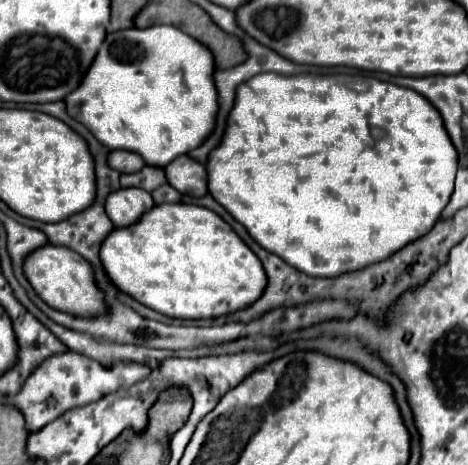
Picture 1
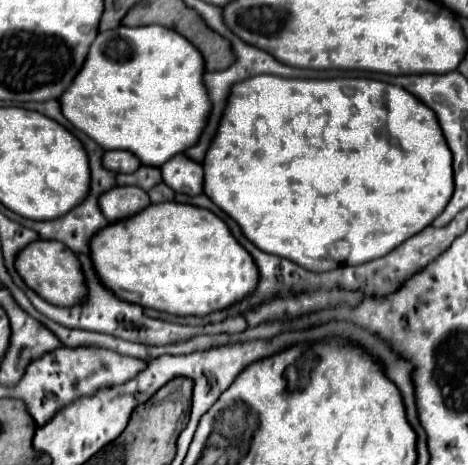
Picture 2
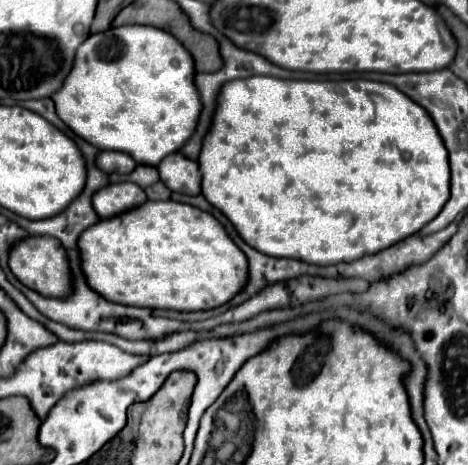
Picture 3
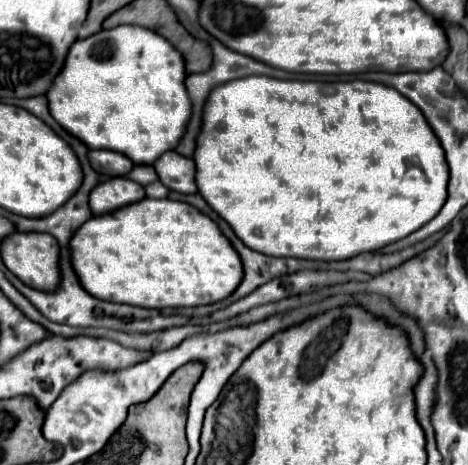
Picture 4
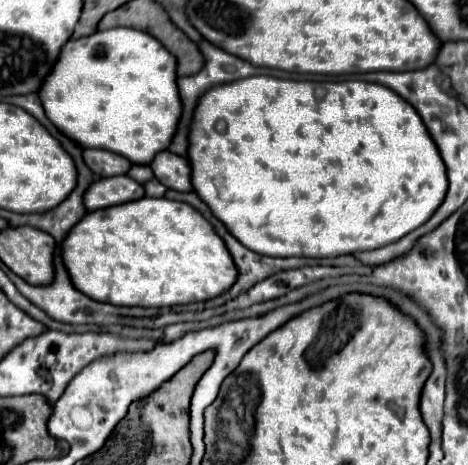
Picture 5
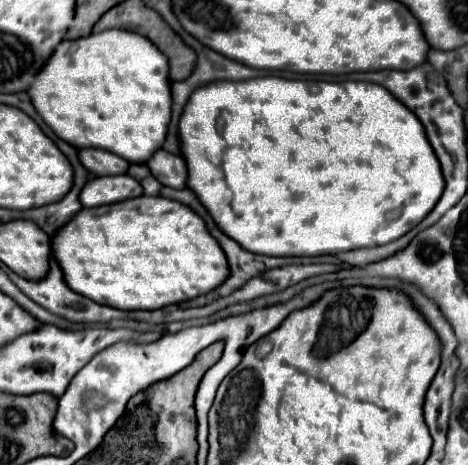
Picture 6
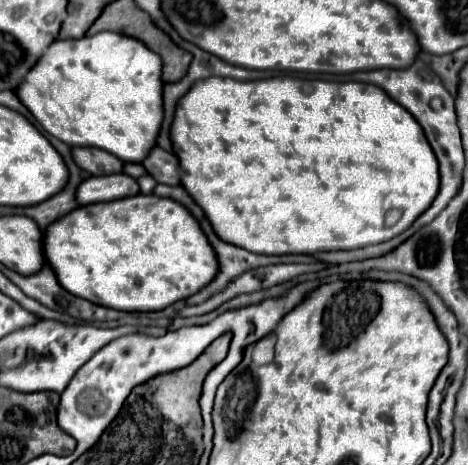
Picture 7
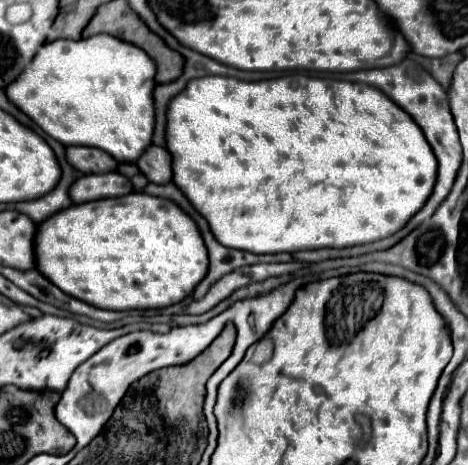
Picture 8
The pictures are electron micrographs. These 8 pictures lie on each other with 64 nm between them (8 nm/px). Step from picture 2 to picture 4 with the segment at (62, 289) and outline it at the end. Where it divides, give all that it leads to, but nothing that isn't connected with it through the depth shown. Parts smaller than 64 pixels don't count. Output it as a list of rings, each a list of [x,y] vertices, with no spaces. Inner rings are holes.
[[[14,232],[8,236],[2,242],[2,260],[6,268],[30,288],[54,292],[54,288],[60,286],[60,246],[44,232]]]

